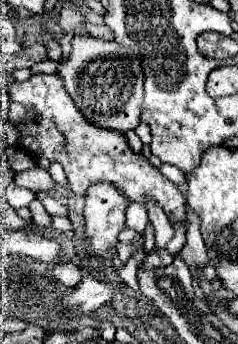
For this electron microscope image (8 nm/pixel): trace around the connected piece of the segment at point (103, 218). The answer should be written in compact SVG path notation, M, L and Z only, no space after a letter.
M96 183L86 191L86 243L102 255L102 259L112 259L110 245L118 243L116 235L124 227L128 205L128 197L124 197L116 185Z

